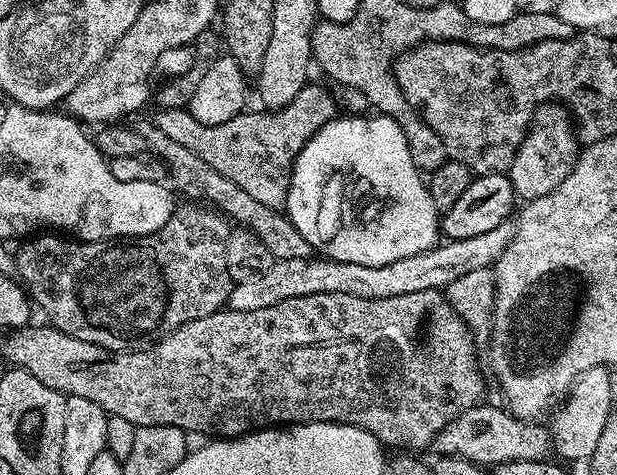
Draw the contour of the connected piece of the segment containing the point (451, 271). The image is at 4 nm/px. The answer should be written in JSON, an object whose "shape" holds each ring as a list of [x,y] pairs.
{"shape":[[[507,221],[496,225],[496,229],[491,229],[489,233],[444,241],[431,251],[418,253],[416,257],[400,257],[400,261],[391,261],[388,265],[352,265],[325,257],[279,259],[272,269],[268,269],[268,273],[234,283],[228,307],[231,311],[268,309],[288,297],[308,297],[316,293],[348,293],[352,297],[379,299],[445,289],[452,281],[464,277],[464,273],[472,273],[472,269],[493,268],[504,249],[508,249],[514,228],[515,224]]]}

